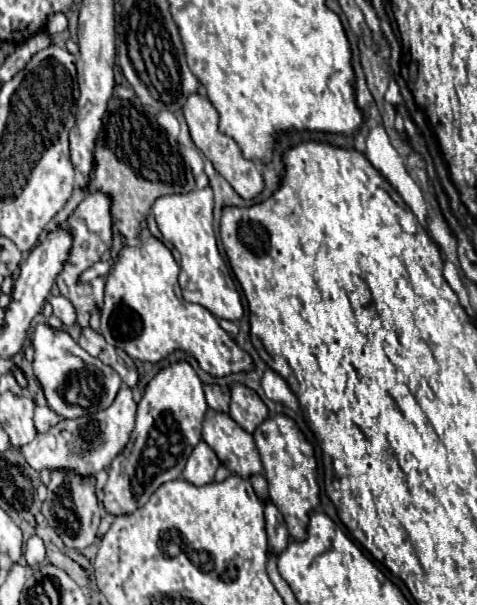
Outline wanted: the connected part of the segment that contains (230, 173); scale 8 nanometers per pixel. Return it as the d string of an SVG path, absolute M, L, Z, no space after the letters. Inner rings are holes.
M192 94L184 106L184 118L188 122L188 128L190 128L190 136L196 144L198 150L202 150L202 154L214 164L216 172L220 172L226 182L244 198L244 200L252 200L256 198L262 190L264 190L264 178L262 178L262 170L256 162L250 162L246 158L242 158L242 152L238 148L238 144L224 136L220 130L218 130L218 112L216 108L212 106L212 102L200 94Z

